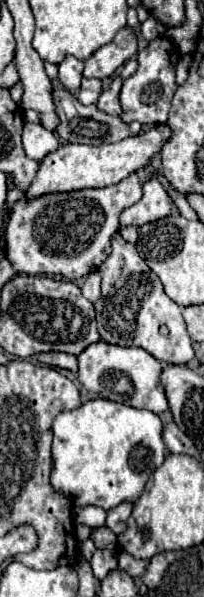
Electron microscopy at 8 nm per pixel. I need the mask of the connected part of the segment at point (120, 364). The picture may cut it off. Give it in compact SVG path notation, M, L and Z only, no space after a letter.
M91 343L91 347L83 349L77 355L79 361L79 381L81 385L97 393L105 399L117 401L117 403L127 403L137 409L149 409L153 413L163 413L167 411L167 399L163 385L159 381L163 365L145 349L141 347L119 347L111 343Z

